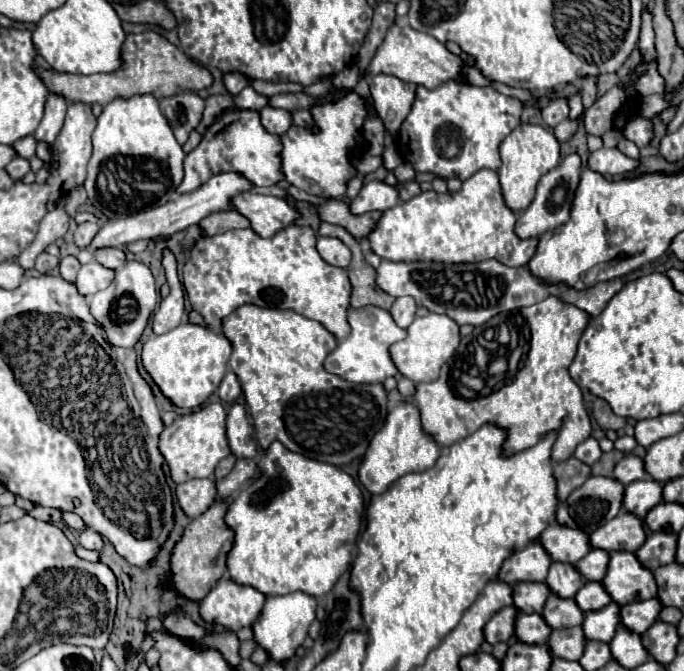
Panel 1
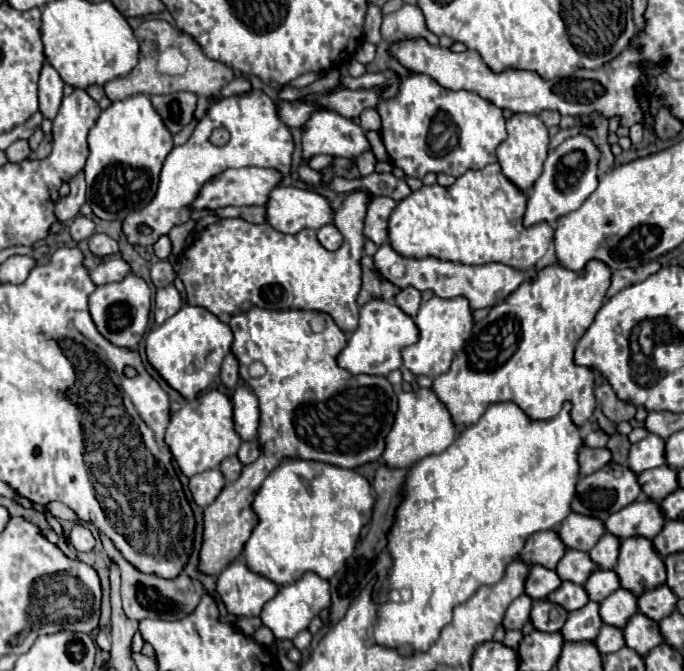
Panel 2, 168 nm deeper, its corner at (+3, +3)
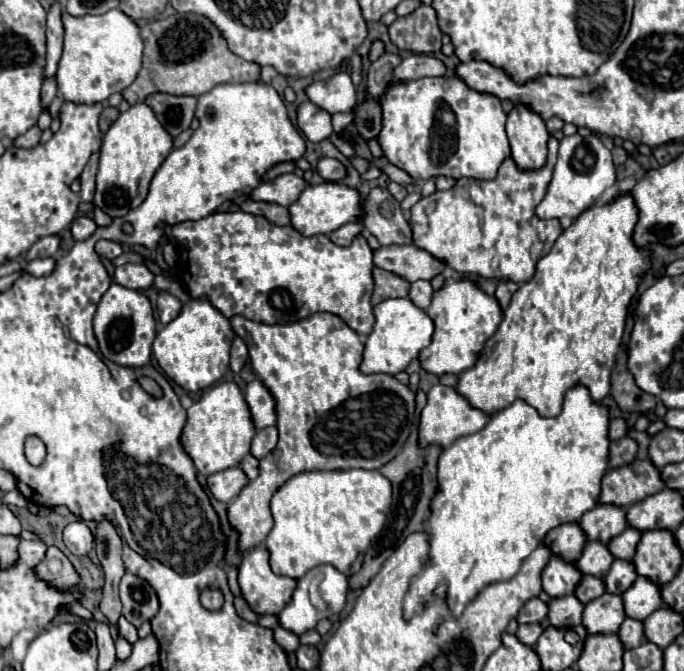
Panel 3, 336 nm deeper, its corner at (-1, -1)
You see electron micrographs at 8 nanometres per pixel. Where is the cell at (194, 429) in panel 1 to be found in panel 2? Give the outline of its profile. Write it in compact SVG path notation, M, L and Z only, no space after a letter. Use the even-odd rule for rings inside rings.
M208 390L198 398L194 398L192 402L186 402L176 414L172 414L164 440L174 460L178 462L180 470L188 478L194 474L218 468L220 462L228 456L234 456L242 444L240 436L234 432L230 398L218 390Z

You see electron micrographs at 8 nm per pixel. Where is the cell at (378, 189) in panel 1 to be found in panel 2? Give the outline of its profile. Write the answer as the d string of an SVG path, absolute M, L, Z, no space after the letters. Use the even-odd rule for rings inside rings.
M356 190L348 194L344 204L335 211L333 223L341 232L344 241L342 248L336 252L326 252L320 244L316 246L316 232L302 230L298 234L276 232L268 224L250 224L242 218L218 220L210 224L198 240L194 240L182 254L182 282L186 288L188 304L204 306L208 312L216 314L220 322L228 322L234 314L248 310L252 306L270 308L270 310L318 310L330 314L336 326L342 332L352 332L358 324L358 304L356 296L360 290L360 258L364 246L362 224L372 196L366 190Z

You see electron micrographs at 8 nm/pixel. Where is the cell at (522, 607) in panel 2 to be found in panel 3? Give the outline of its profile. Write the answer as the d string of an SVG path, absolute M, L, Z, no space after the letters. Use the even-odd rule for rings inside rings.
M532 598L526 602L526 606L518 614L518 624L530 624L530 622L542 622L548 614L548 604L540 598Z

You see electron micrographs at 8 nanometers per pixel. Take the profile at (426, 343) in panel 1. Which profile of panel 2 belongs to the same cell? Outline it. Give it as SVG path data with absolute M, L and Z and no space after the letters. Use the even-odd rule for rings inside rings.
M430 298L428 302L424 302L414 318L420 338L416 344L406 346L402 350L402 360L404 366L414 374L424 374L428 378L436 378L444 372L450 370L450 362L454 358L454 354L464 346L464 342L470 338L470 330L472 330L472 312L468 306L466 298L454 298L454 300L444 300L444 298Z

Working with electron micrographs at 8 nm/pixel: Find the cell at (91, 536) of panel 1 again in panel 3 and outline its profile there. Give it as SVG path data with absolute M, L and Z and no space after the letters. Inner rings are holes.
M82 520L70 522L62 532L62 540L74 556L86 556L94 548L94 536Z

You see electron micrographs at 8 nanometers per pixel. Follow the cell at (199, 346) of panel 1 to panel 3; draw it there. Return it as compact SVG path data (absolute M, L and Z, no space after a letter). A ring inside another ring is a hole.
M190 300L182 306L180 314L166 324L152 346L152 354L160 368L184 390L198 392L214 382L218 382L230 362L230 344L234 340L234 330L230 320L220 314L208 300Z

